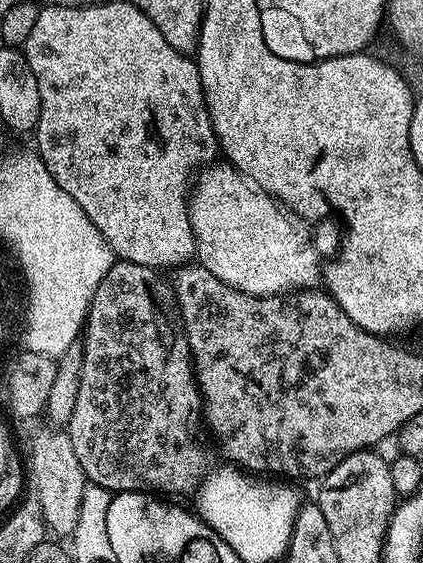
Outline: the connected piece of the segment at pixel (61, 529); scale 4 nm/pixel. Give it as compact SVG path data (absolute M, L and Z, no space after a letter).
M50 429L54 431L42 431L38 436L34 439L34 444L30 447L30 459L28 455L28 479L32 482L32 490L34 490L38 496L40 497L40 509L44 509L44 521L46 522L47 532L51 536L54 537L62 537L58 535L66 535L66 537L73 536L74 530L76 529L76 525L78 524L78 518L80 517L80 501L84 497L84 489L88 486L88 480L86 475L82 471L82 466L80 465L80 461L76 461L76 449L72 449L72 441L70 440L69 434L65 430L62 429Z

